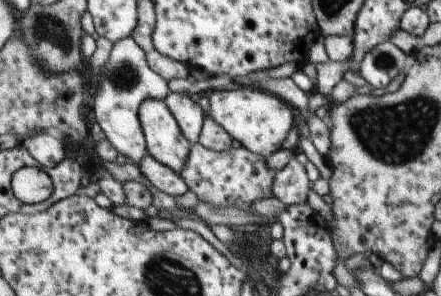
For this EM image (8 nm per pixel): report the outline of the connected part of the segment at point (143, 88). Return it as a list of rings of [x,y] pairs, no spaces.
[[[128,36],[113,44],[107,64],[101,69],[101,78],[97,89],[93,90],[92,108],[96,122],[100,125],[106,138],[112,142],[118,151],[139,165],[142,158],[148,154],[146,137],[142,131],[138,109],[146,99],[165,100],[169,96],[168,80],[153,70],[147,60],[145,49]]]

